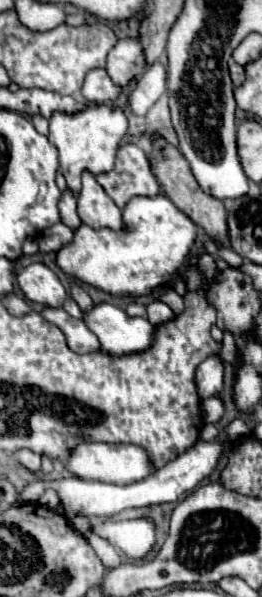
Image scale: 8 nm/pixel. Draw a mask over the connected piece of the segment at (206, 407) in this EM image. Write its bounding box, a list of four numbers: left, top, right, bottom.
[201,398,223,424]

